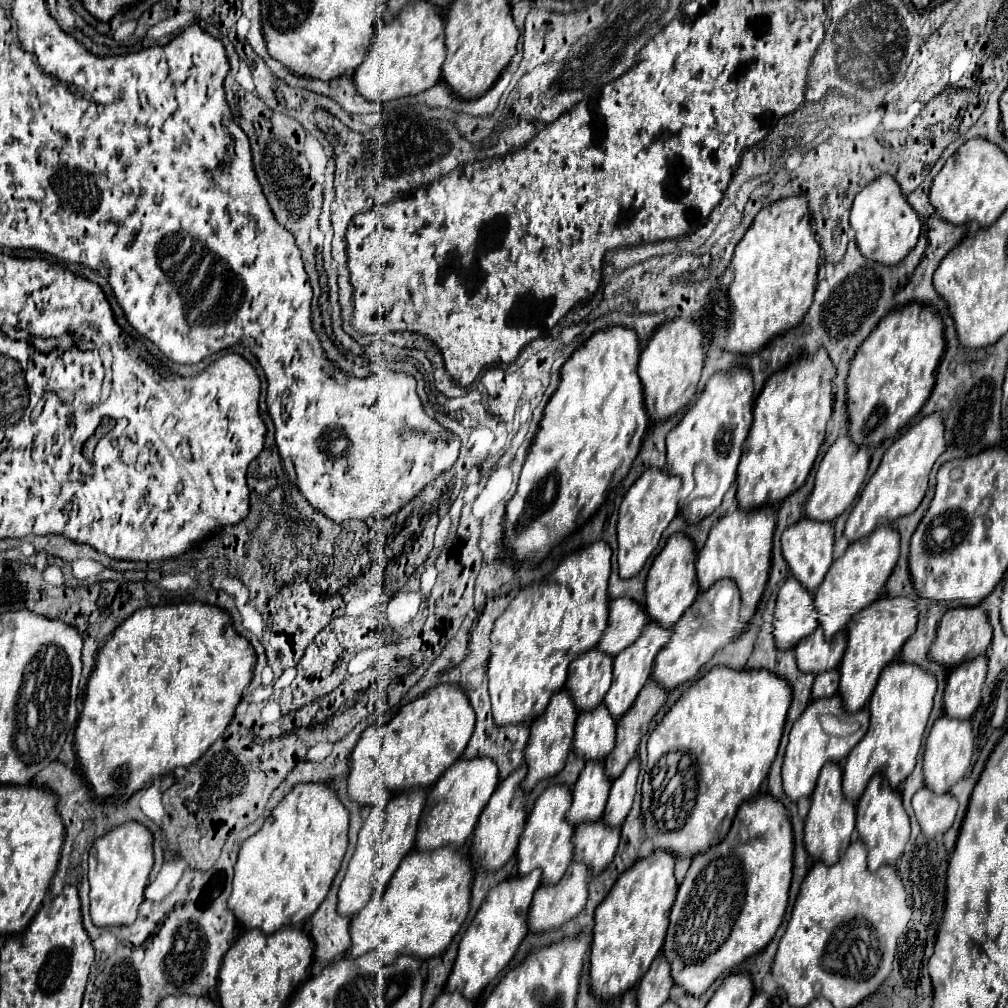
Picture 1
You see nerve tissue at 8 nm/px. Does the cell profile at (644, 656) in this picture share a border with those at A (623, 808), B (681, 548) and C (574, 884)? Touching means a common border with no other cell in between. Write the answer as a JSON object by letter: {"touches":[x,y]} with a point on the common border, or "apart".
{"A":"apart","B":{"touches":[659,624]},"C":"apart"}

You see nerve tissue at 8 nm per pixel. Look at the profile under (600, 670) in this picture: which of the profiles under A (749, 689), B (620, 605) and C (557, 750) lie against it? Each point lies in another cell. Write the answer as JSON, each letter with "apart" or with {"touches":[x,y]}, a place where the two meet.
{"A":"apart","B":{"touches":[604,652]},"C":{"touches":[572,698]}}

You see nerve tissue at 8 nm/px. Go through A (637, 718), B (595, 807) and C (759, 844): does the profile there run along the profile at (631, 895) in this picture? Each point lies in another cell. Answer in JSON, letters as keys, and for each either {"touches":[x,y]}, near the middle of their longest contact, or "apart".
{"A":"apart","B":"apart","C":{"touches":[668,918]}}

